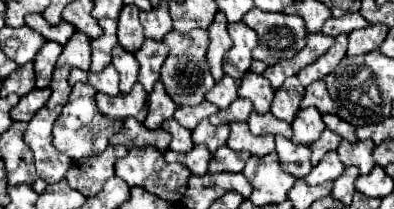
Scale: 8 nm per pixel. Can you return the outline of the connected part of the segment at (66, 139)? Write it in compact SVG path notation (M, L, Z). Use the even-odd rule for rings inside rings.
M76 84L60 118L54 122L54 146L72 160L86 156L100 156L108 148L110 138L122 128L122 120L110 120L108 116L102 116L102 112L98 112L94 96L96 96L94 86Z

